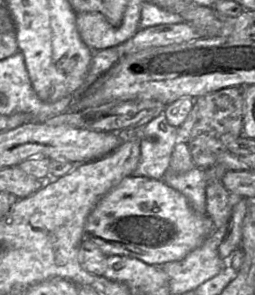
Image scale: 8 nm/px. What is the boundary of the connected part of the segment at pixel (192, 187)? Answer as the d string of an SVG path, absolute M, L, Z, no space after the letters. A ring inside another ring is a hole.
M195 167L183 174L168 171L162 180L183 194L196 213L206 215L206 187L208 180L220 180L227 171L229 170L223 167L213 167L205 170Z

